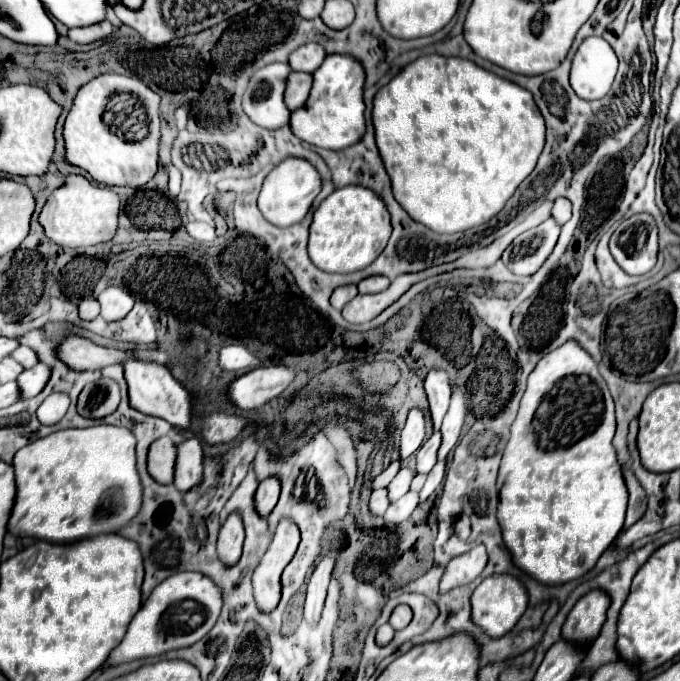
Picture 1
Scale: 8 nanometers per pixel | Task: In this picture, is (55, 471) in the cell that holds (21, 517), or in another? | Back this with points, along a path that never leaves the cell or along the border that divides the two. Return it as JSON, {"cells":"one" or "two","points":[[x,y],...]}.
{"cells":"one","points":[[28,503],[53,500],[56,485]]}

